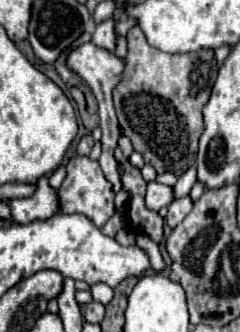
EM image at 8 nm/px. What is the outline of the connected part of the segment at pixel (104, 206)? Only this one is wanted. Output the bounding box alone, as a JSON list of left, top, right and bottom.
[60,156,116,228]

